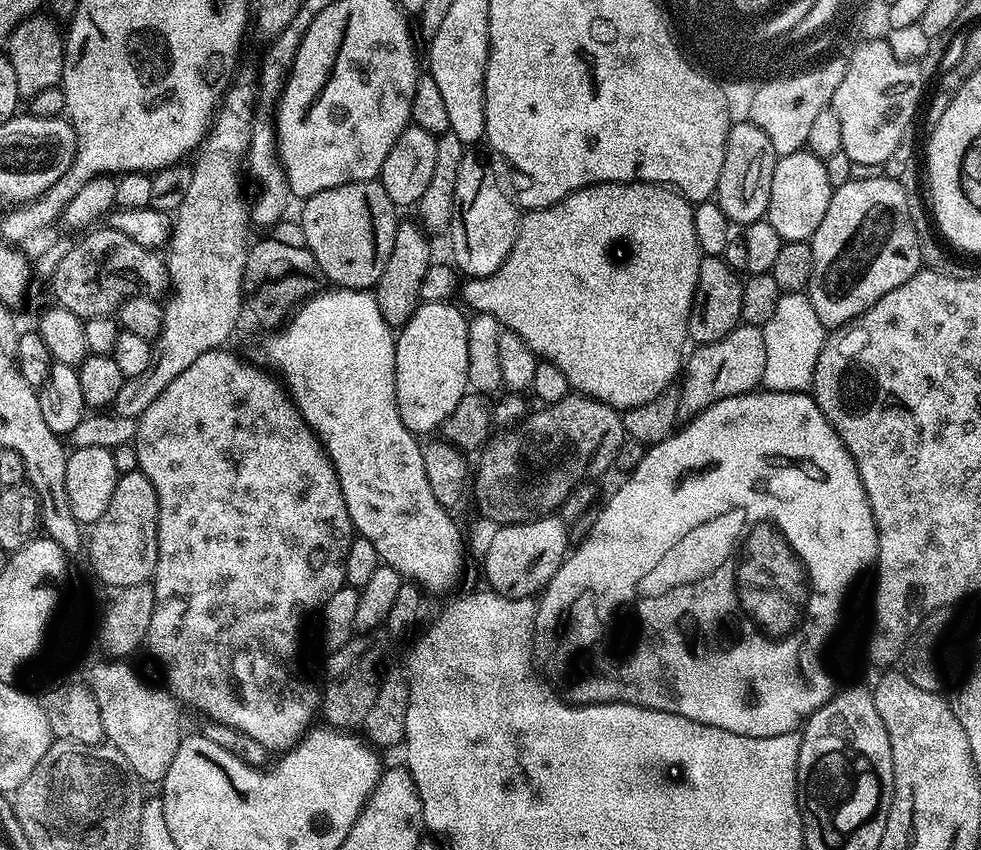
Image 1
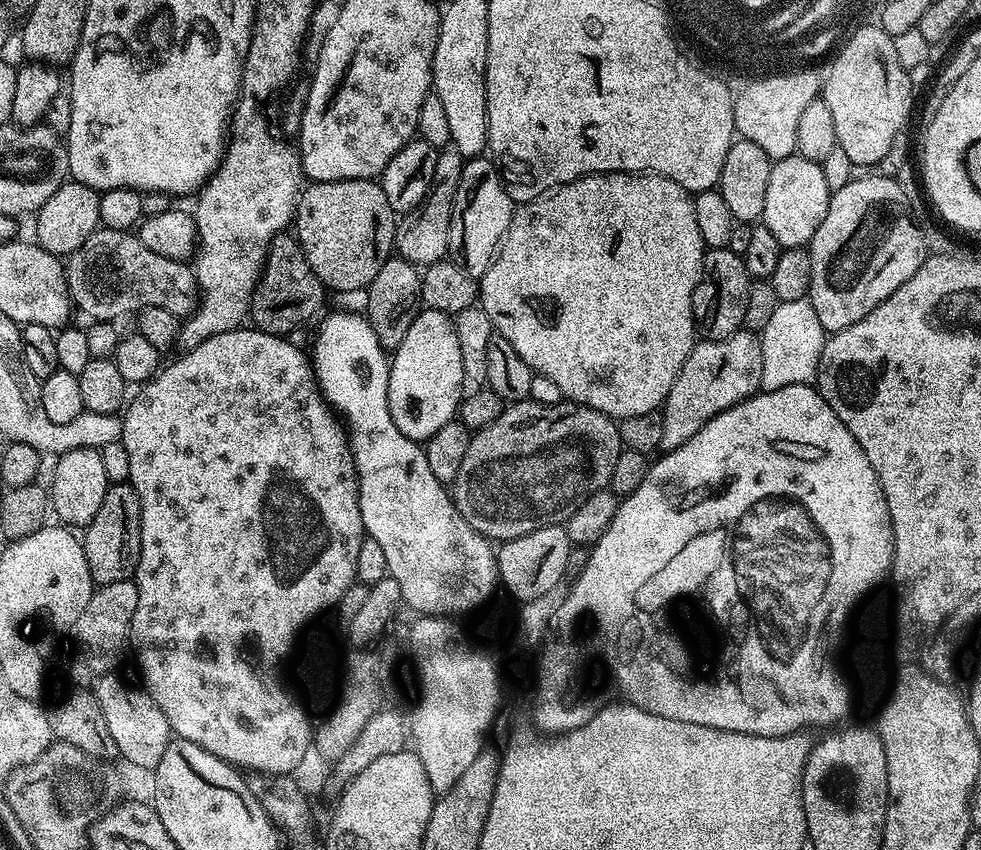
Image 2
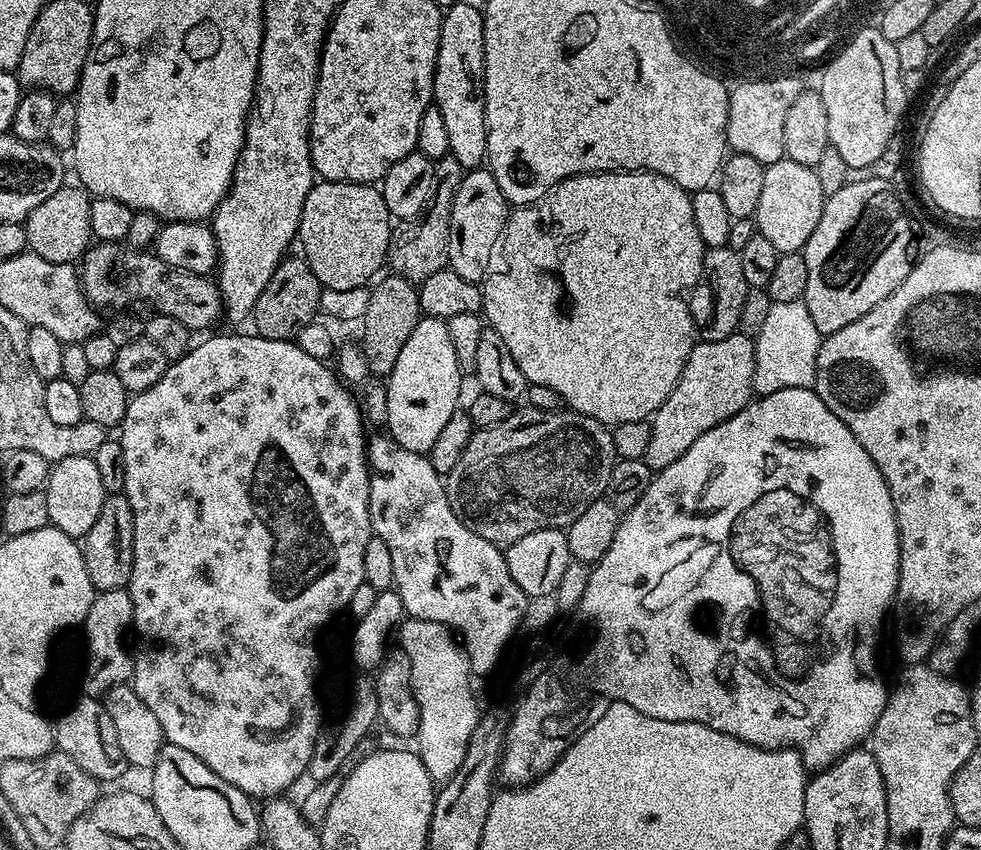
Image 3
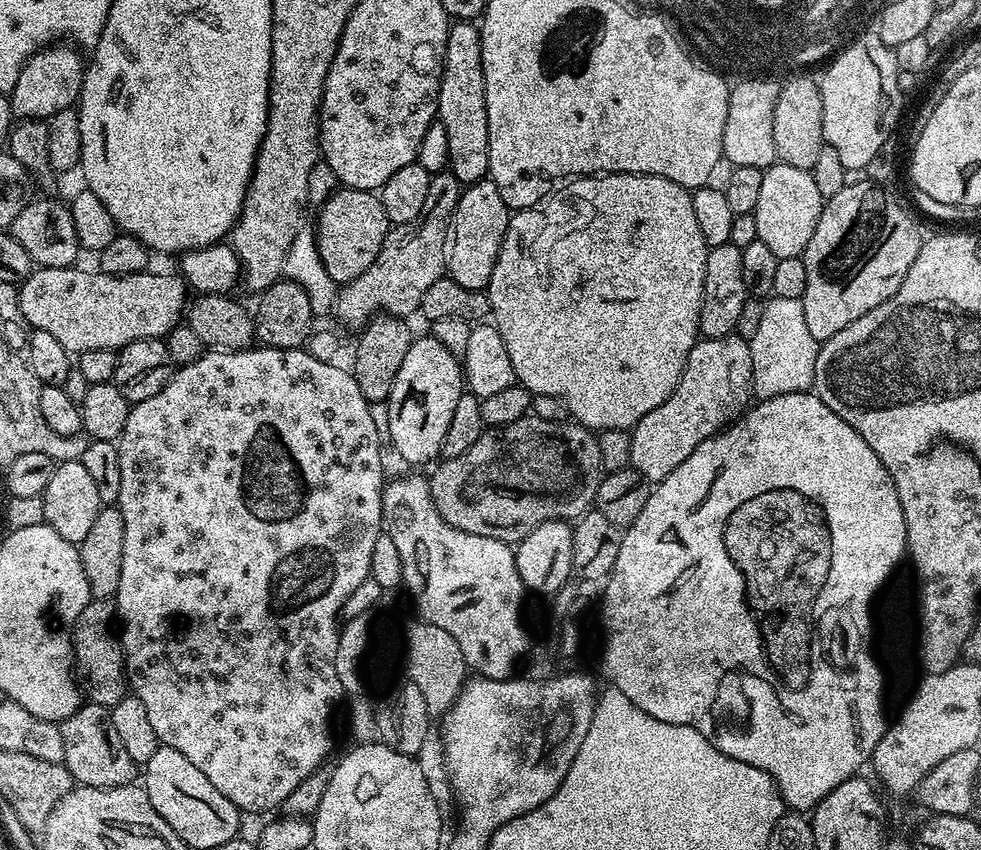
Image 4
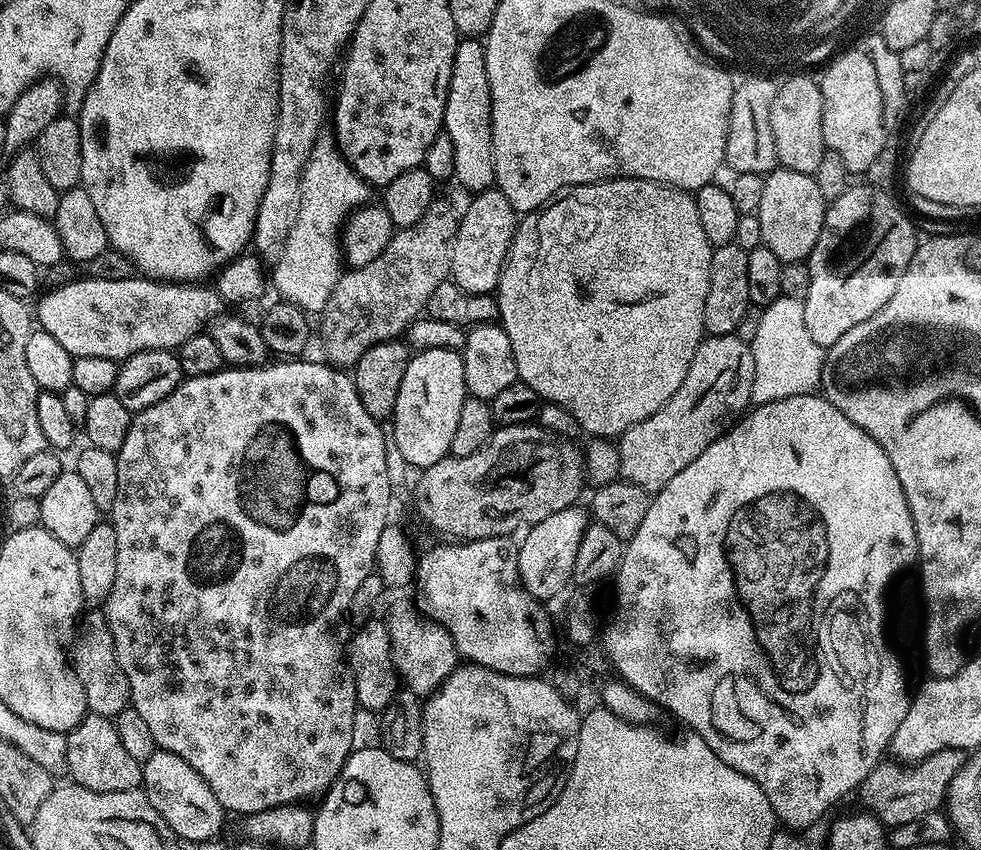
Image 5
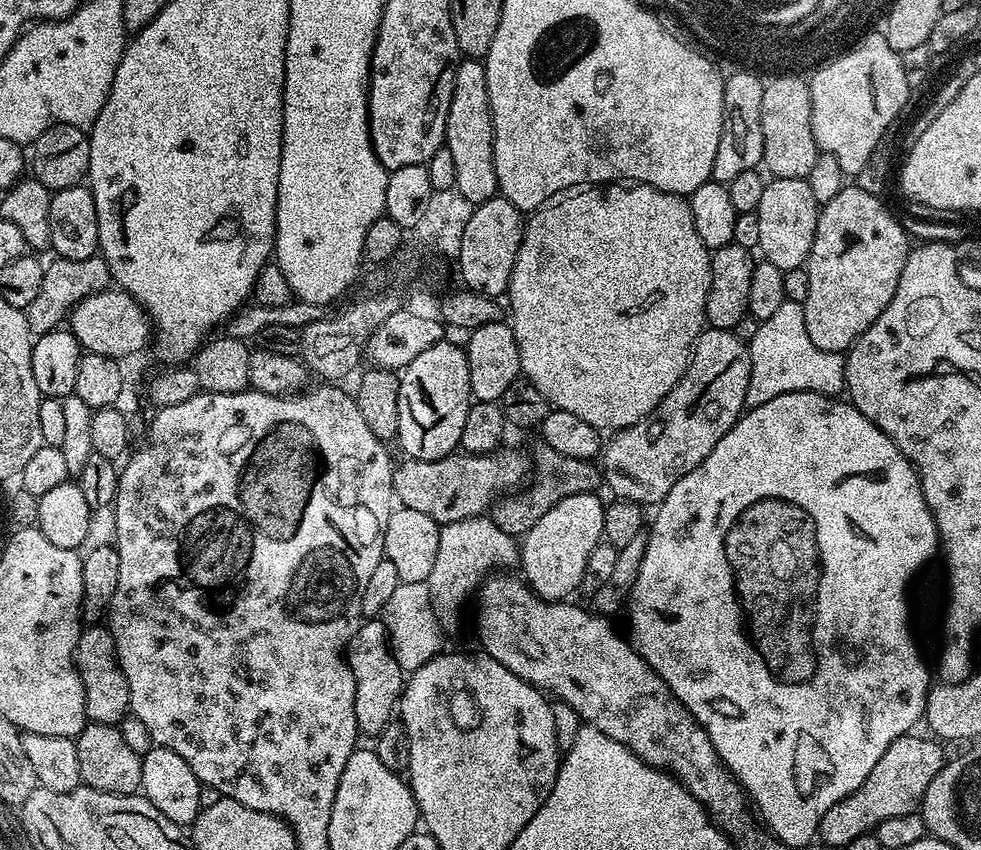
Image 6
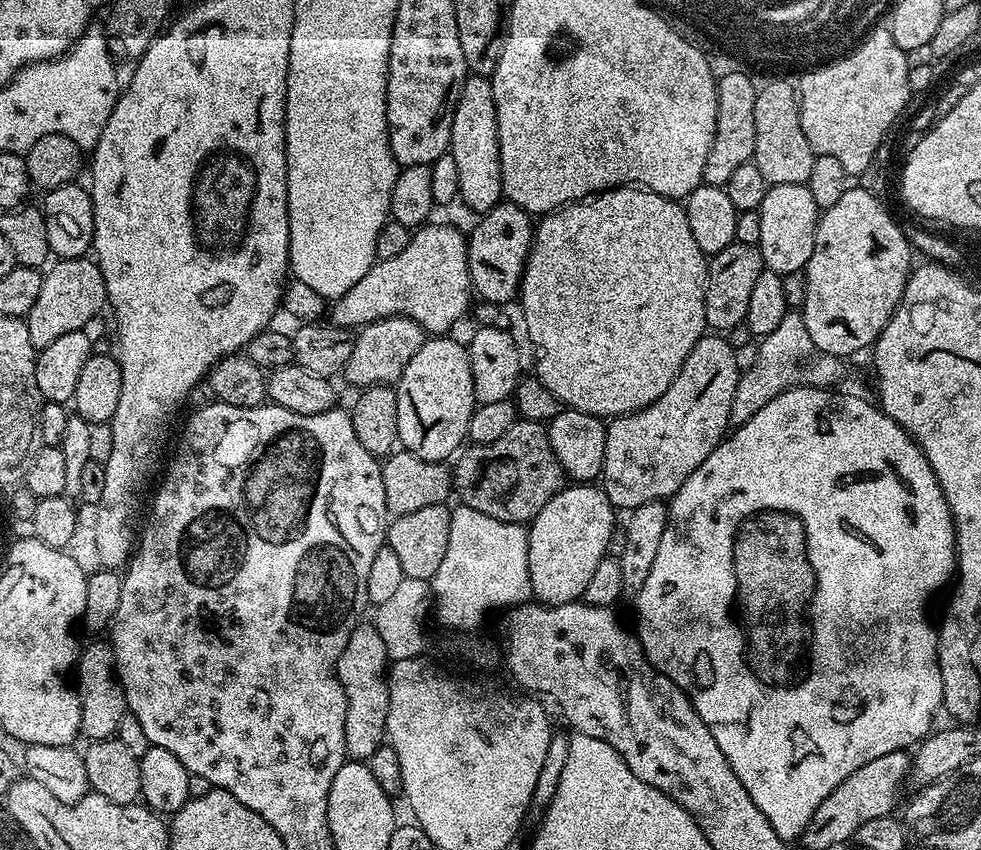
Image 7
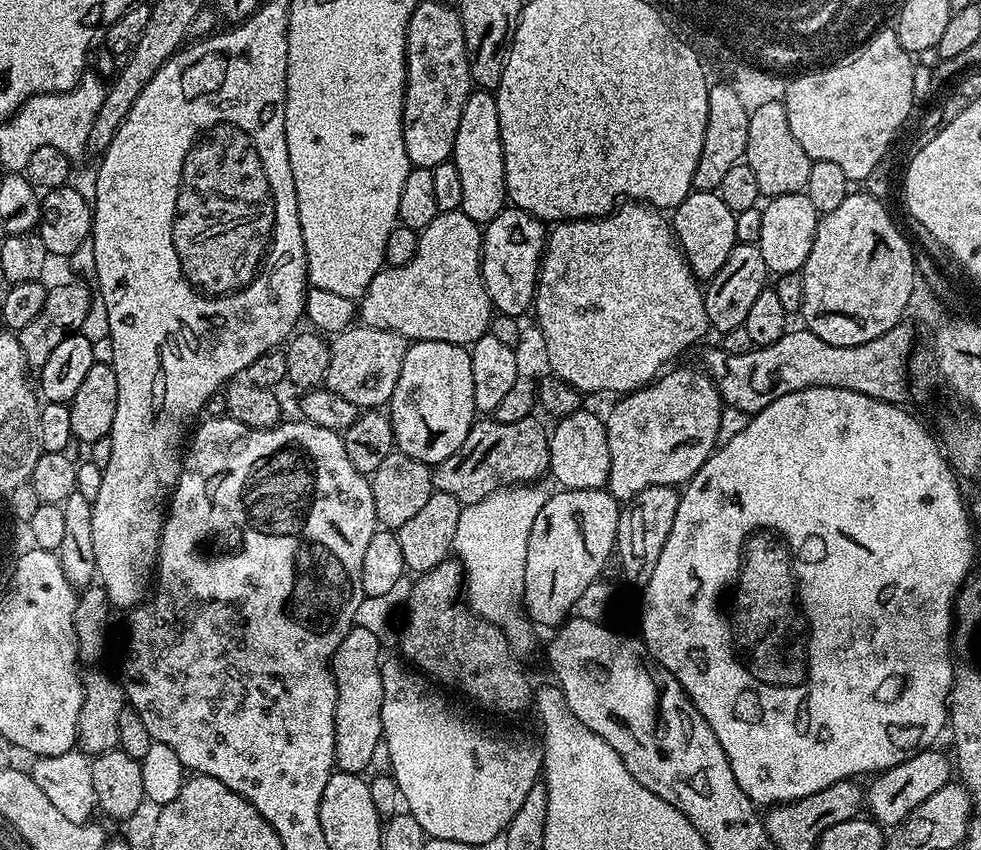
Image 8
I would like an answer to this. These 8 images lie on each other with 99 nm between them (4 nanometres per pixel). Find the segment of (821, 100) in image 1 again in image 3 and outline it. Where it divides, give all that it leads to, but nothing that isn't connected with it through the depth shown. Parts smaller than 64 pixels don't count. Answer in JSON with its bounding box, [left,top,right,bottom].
[726,80,798,166]

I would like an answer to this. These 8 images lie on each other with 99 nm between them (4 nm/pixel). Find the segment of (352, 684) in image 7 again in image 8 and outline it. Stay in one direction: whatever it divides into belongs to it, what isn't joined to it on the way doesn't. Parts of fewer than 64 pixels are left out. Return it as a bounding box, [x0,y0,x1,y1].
[332,626,382,773]

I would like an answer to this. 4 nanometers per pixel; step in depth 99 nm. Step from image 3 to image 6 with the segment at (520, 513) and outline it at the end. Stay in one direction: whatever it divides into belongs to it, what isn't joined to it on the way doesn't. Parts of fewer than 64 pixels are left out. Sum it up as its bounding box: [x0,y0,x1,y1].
[392,447,529,525]

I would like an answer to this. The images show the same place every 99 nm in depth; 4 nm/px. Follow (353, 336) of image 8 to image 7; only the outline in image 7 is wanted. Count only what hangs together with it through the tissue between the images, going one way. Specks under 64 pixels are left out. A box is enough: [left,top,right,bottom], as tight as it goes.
[343,316,426,390]

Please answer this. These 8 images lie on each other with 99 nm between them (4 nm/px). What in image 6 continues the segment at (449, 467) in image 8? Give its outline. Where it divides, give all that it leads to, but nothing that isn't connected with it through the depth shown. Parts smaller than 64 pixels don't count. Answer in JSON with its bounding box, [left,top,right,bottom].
[490,442,602,538]

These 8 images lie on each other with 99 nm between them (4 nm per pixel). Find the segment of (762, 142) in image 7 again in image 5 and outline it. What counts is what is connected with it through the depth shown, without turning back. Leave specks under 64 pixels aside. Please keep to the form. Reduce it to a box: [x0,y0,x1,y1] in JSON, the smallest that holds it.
[770,75,826,176]

